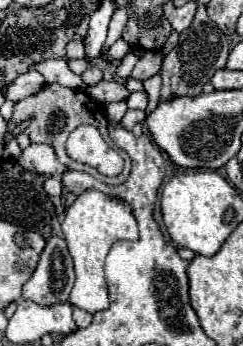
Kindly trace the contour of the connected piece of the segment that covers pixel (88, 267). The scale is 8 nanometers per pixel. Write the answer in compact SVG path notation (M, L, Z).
M87 190L77 196L73 206L67 210L61 226L63 226L69 254L75 264L75 286L71 290L71 304L91 314L109 308L107 282L103 276L105 256L117 240L137 240L139 238L137 222L135 222L135 216L131 214L129 204L117 198L105 196L103 192Z

